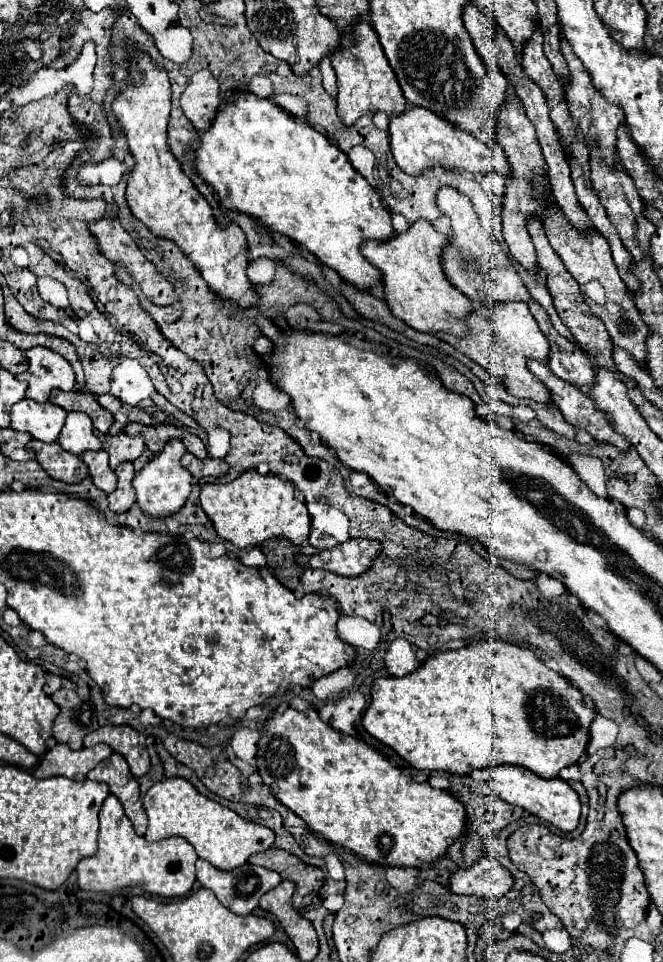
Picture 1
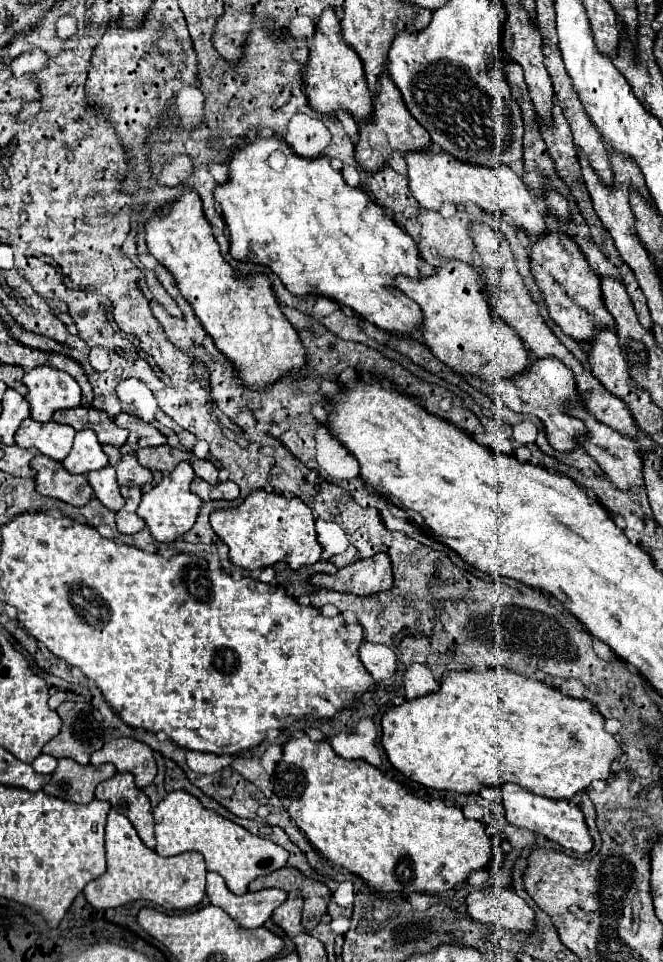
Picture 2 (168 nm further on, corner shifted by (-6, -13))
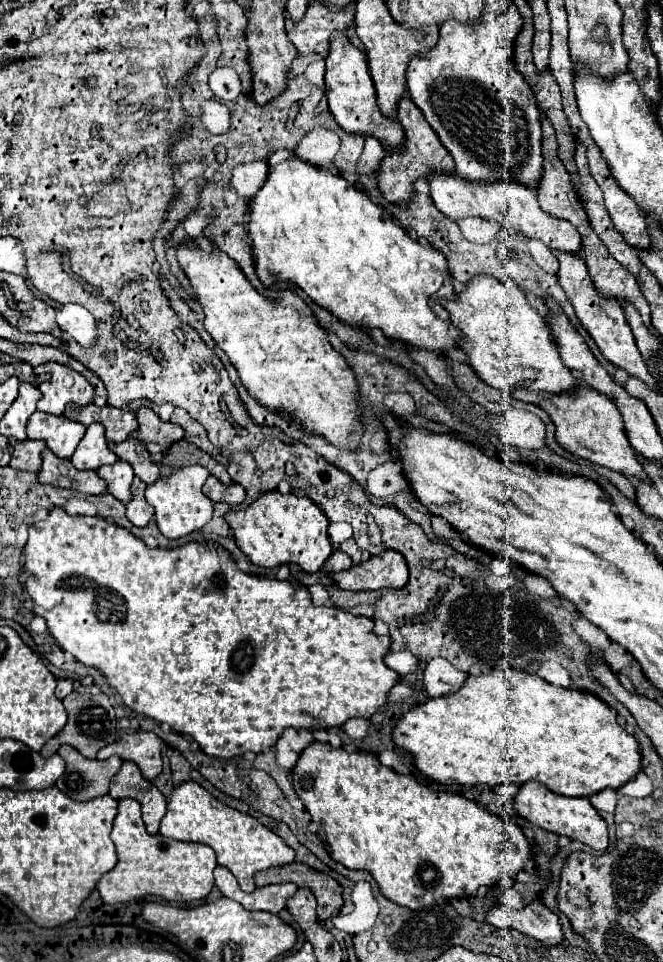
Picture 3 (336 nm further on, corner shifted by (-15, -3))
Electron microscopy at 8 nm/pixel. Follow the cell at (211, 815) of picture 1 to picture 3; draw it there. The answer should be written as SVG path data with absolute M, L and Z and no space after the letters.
M183 782L173 790L159 832L167 838L183 842L201 842L211 846L217 854L217 864L231 870L243 892L255 890L255 872L273 866L285 866L295 860L295 852L277 834L265 828L257 818L221 804L197 782Z

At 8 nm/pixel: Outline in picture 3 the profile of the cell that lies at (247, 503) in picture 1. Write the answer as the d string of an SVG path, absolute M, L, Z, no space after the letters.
M267 492L243 512L227 512L227 524L233 528L235 542L239 550L255 564L263 568L277 568L281 564L299 564L305 572L317 572L323 562L333 554L333 546L327 534L327 518L325 514L307 498L299 498L295 494L279 494Z

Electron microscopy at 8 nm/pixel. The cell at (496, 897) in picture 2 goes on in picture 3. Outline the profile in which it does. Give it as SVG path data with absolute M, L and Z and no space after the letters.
M539 900L527 904L519 912L513 912L501 904L495 904L493 910L487 914L487 922L493 924L495 928L509 928L509 930L527 934L545 946L563 944L563 930L557 914L553 914Z

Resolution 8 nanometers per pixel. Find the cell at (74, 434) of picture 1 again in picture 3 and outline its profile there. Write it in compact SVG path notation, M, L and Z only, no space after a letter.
M101 424L87 426L83 440L79 442L75 454L71 456L71 462L77 470L97 470L99 466L117 462L117 456L107 446Z

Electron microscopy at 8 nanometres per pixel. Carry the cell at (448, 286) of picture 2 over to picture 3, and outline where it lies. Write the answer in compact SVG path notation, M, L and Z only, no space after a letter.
M475 276L465 284L465 292L457 294L457 302L445 300L443 306L451 314L453 326L463 332L461 348L469 356L471 368L485 384L505 392L517 388L551 394L575 392L577 378L563 364L551 330L527 302L527 296L519 286L499 282L491 276Z

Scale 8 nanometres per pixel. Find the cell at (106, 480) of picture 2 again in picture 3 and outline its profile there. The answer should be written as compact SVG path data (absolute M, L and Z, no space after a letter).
M117 460L111 466L101 466L97 470L97 474L107 482L109 492L121 500L121 502L129 502L131 500L131 482L133 482L133 468L127 462Z

